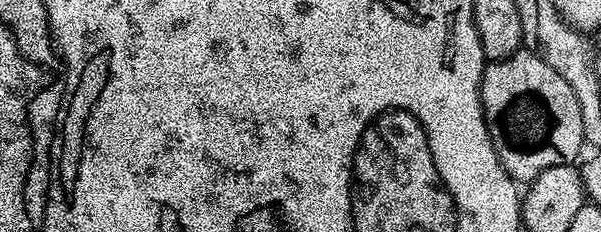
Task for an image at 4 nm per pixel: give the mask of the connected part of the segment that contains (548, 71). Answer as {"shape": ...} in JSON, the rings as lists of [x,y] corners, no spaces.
{"shape":[[[519,51],[515,55],[511,55],[502,61],[488,62],[485,67],[485,74],[481,80],[481,106],[483,107],[483,115],[487,123],[487,131],[491,135],[491,143],[495,147],[495,155],[499,155],[499,163],[503,163],[507,175],[511,175],[514,181],[518,183],[531,183],[543,171],[547,171],[547,167],[559,167],[560,165],[576,162],[578,158],[582,156],[581,149],[583,150],[583,146],[585,145],[582,116],[579,113],[579,102],[575,99],[575,94],[571,91],[570,84],[568,84],[554,68],[549,67],[536,51],[525,52],[526,51]]]}

